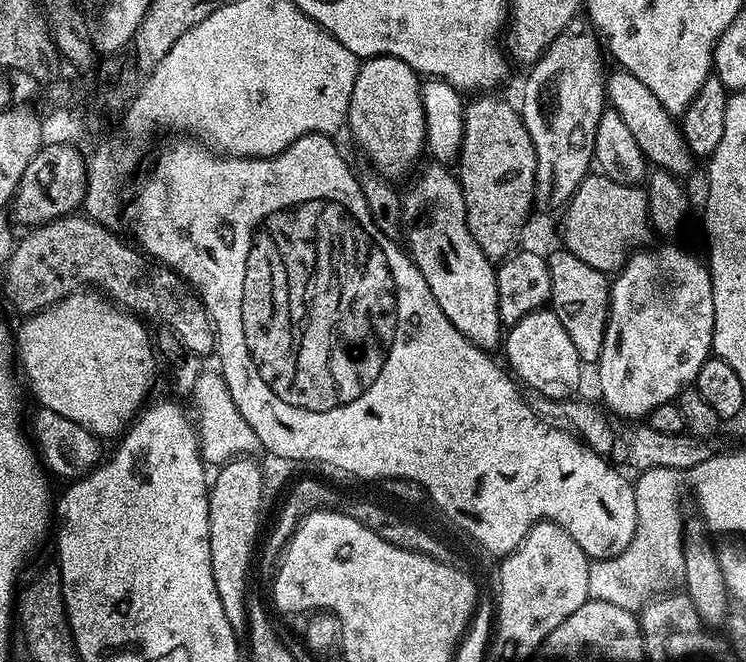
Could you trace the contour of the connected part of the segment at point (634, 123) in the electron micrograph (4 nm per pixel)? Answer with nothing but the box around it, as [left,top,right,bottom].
[606,70,694,178]

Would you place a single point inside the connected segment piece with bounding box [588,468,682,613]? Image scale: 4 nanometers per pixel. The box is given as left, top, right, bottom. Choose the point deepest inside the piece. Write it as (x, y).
(647, 568)

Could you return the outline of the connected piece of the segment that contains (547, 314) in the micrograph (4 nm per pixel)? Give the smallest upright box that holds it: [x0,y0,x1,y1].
[503,307,582,400]

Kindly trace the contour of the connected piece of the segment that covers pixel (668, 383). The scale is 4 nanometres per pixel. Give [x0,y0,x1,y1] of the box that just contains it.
[594,242,714,422]

